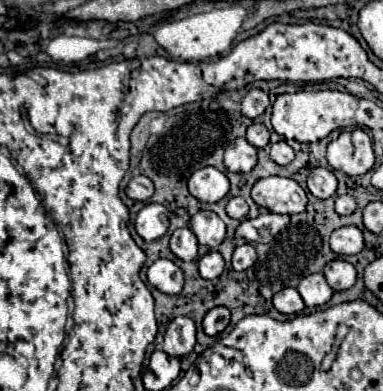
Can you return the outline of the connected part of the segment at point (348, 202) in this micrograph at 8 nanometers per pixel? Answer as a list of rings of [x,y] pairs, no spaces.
[[[343,195],[343,197],[337,197],[335,199],[335,211],[339,215],[351,215],[355,211],[355,199],[351,195]]]

